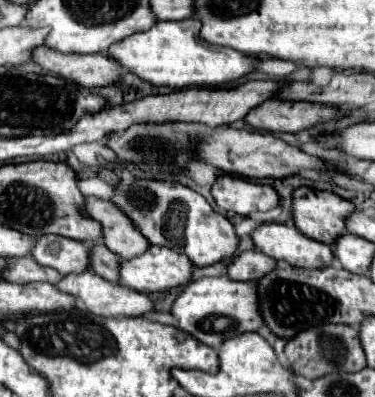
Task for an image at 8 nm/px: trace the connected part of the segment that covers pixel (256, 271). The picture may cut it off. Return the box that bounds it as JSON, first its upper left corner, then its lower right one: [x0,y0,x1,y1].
[226,251,276,281]

